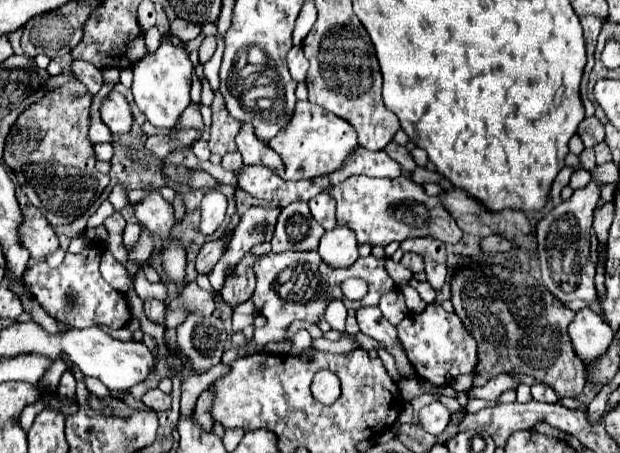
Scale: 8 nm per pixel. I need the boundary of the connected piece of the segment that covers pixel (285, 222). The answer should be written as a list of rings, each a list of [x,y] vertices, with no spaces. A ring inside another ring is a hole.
[[[292,203],[282,209],[272,237],[272,253],[314,251],[324,229],[314,221],[306,203]]]

